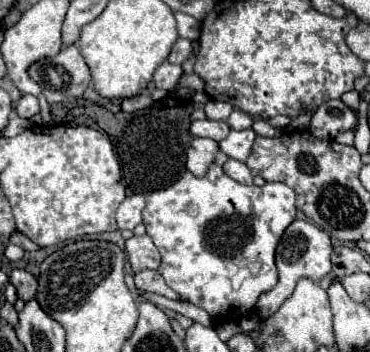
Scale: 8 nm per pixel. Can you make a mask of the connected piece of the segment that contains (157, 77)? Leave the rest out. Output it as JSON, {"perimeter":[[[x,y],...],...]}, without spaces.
{"perimeter":[[[164,61],[156,73],[154,73],[154,85],[158,89],[166,89],[166,91],[172,91],[176,85],[178,85],[178,79],[182,77],[182,65],[172,65],[168,61]]]}

